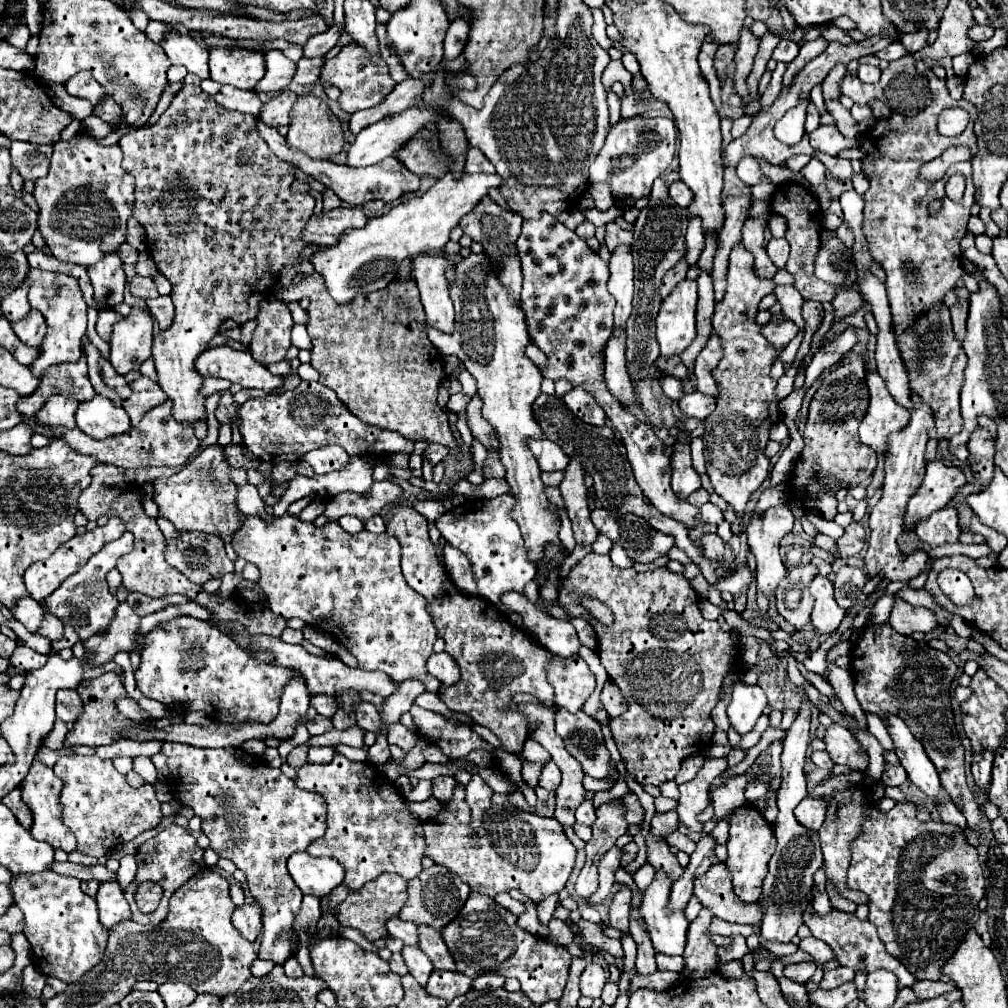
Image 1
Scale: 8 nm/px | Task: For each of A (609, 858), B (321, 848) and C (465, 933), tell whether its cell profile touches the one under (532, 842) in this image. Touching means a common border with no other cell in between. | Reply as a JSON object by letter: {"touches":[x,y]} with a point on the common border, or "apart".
{"A":"apart","B":{"touches":[424,839]},"C":{"touches":[483,893]}}

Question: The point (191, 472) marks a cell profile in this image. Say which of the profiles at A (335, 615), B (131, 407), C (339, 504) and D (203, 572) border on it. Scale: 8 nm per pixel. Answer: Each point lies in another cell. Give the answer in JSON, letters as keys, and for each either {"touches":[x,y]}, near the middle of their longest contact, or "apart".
{"A":{"touches":[241,526]},"B":"apart","C":"apart","D":{"touches":[202,532]}}

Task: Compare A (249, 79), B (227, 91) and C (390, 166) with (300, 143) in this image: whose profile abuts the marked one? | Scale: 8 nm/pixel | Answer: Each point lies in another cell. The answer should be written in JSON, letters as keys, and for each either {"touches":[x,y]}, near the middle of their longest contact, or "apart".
{"A":"apart","B":"apart","C":{"touches":[303,152]}}

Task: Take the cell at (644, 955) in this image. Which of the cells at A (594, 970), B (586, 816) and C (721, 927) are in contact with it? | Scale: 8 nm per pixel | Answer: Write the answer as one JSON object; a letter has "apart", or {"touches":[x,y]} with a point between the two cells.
{"A":"apart","B":"apart","C":"apart"}

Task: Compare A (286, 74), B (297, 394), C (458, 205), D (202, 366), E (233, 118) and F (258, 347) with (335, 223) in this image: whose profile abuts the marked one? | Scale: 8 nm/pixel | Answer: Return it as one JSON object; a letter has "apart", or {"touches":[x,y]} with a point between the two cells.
{"A":"apart","B":"apart","C":{"touches":[344,233]},"D":"apart","E":{"touches":[304,229]},"F":"apart"}

